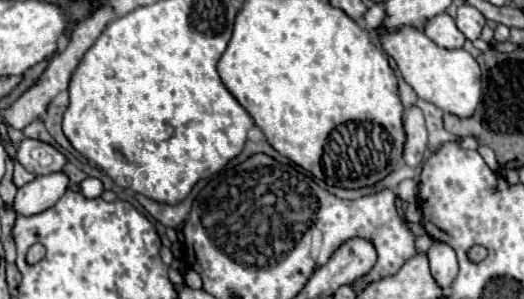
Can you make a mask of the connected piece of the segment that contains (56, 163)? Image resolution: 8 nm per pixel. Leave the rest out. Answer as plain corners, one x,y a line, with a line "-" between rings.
24,139
18,145
18,161
24,165
26,171
34,175
50,175
62,171
66,157
48,143

